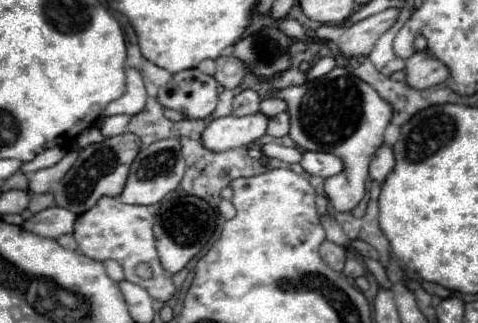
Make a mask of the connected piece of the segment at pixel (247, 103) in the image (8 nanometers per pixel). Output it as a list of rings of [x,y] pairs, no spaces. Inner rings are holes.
[[[243,89],[235,99],[233,99],[233,115],[255,115],[259,113],[259,103],[261,97],[253,89]]]

